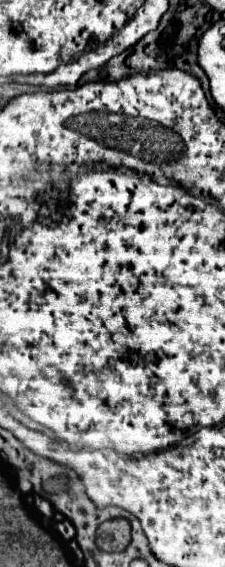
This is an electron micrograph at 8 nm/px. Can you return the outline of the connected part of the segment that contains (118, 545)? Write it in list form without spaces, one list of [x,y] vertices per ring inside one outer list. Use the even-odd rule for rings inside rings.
[[[123,517],[109,519],[97,529],[97,547],[103,551],[123,551],[131,543],[131,523]]]

